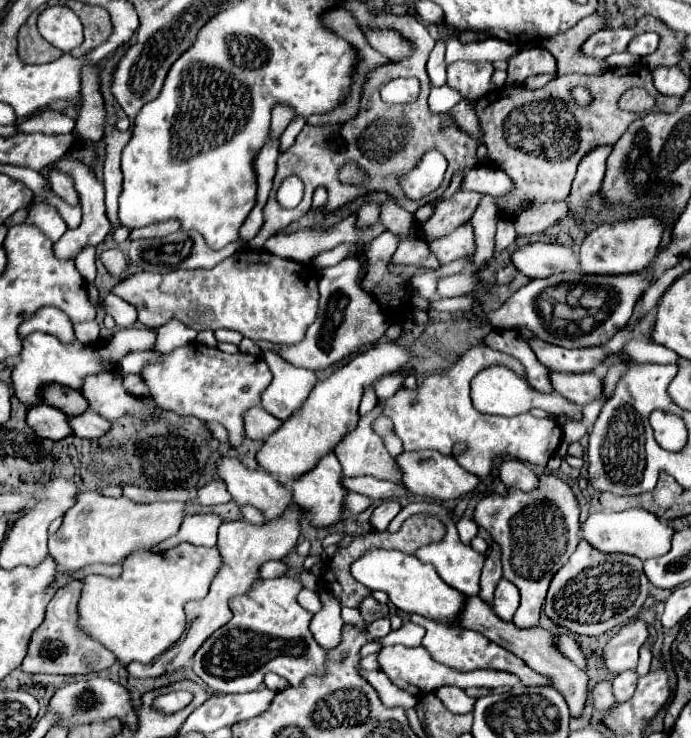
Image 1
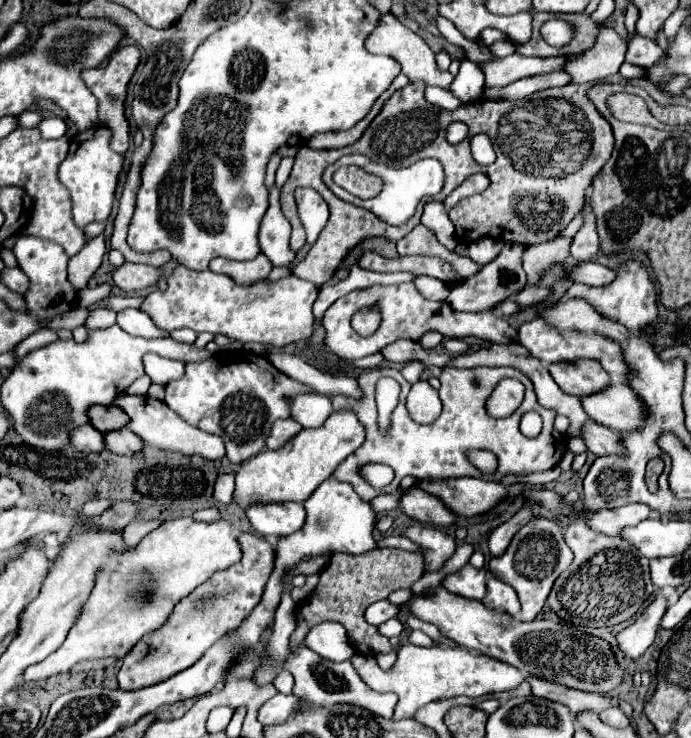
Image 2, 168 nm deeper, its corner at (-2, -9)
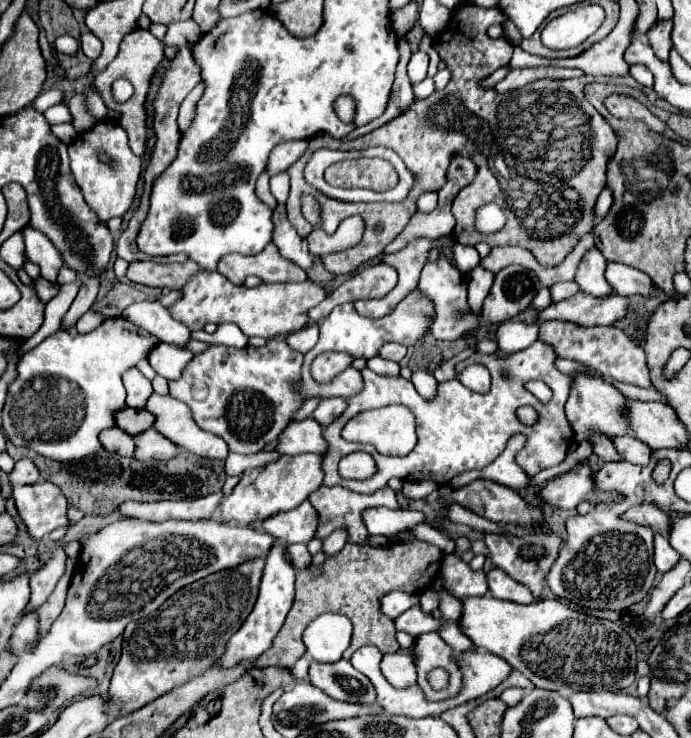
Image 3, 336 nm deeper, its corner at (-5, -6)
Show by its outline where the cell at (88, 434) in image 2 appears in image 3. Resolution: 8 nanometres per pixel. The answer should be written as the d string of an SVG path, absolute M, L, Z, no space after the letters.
M120 427L102 431L100 433L100 441L102 441L106 451L118 453L122 457L132 457L134 455L134 437L128 435L126 431L122 431Z

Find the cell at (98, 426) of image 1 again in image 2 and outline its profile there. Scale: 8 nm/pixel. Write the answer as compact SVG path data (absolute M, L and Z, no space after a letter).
M119 428L119 432L103 434L103 444L105 444L105 450L121 454L121 456L135 454L143 448L141 438L137 434L133 434L131 430L127 430L127 428Z

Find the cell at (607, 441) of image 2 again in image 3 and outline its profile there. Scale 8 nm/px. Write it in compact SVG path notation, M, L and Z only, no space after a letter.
M624 435L624 437L616 437L614 439L616 449L622 453L622 457L634 465L648 465L652 449L642 443L640 439L636 439L634 435Z

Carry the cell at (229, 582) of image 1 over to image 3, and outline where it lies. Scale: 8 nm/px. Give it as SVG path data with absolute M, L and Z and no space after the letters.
M254 559L216 577L204 577L168 597L150 617L132 621L124 631L122 657L114 669L106 713L116 719L142 709L174 687L202 675L226 651L226 641L242 627L254 609L264 559Z

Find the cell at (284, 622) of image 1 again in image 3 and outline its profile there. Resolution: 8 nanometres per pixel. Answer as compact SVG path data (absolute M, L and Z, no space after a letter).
M348 659L338 663L310 663L310 683L328 693L332 699L348 703L374 703L374 685L358 673Z

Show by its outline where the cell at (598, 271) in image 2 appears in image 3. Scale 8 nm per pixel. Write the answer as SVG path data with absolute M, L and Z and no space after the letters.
M608 263L606 279L610 285L614 285L614 291L624 297L632 297L632 295L652 297L656 291L656 285L646 273L622 263Z

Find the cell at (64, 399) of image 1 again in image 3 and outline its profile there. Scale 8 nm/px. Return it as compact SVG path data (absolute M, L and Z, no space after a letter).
M126 407L126 409L116 413L116 425L134 437L134 435L138 435L154 425L154 415L146 409Z

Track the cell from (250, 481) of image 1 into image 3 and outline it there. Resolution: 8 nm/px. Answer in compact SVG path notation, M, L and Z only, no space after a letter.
M306 499L298 509L276 513L266 523L262 523L264 531L274 535L284 543L308 543L316 535L318 513L312 503Z

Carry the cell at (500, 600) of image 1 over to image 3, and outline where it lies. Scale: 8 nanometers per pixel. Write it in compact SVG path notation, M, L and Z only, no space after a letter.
M496 567L496 569L488 571L486 577L488 577L488 587L490 587L492 597L514 601L514 603L532 603L534 601L534 595L530 593L530 589L518 585L518 581L514 581L502 569Z

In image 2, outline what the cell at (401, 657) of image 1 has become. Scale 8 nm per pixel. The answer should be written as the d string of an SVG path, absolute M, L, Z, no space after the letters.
M401 644L397 652L397 662L389 670L381 670L373 656L355 654L351 658L355 670L359 676L377 692L393 692L399 696L399 702L395 706L395 720L411 718L417 708L425 706L433 700L443 700L451 696L485 696L493 692L505 692L513 690L523 682L523 674L517 668L511 668L509 664L503 664L495 658L469 652L467 648L421 648L413 644Z

